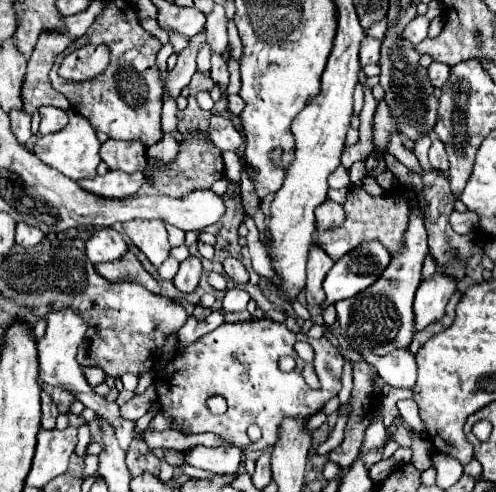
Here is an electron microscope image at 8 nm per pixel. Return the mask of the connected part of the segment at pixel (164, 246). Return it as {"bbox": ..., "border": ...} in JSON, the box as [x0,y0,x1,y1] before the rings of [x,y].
{"bbox":[124,220,170,268],"border":[[[130,220],[124,222],[124,232],[132,240],[134,246],[146,258],[152,262],[154,268],[160,268],[160,264],[168,258],[170,244],[168,244],[168,234],[166,226],[160,220]]]}

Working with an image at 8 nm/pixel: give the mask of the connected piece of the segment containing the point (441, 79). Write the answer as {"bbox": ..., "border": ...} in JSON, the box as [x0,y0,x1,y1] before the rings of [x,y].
{"bbox":[428,62,450,88],"border":[[[432,62],[428,66],[428,78],[432,82],[434,88],[442,88],[444,82],[448,80],[448,74],[450,74],[450,68],[444,66],[444,64],[438,64],[438,62]]]}

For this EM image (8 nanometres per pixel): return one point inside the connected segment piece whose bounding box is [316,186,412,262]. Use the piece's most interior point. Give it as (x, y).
(386, 217)

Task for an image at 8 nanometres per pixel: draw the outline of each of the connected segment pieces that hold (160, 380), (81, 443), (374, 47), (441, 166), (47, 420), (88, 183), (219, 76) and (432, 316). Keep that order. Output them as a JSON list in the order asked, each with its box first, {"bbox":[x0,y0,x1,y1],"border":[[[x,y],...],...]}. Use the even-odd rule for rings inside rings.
[{"bbox":[154,318,344,450],"border":[[[252,318],[234,324],[224,322],[214,332],[180,348],[174,358],[154,374],[154,386],[162,414],[170,418],[174,428],[182,434],[190,436],[212,432],[242,450],[264,450],[276,442],[278,426],[284,418],[310,418],[340,392],[342,366],[344,358],[328,338],[314,340],[304,334],[290,332],[284,324],[276,324],[274,320]],[[298,340],[308,342],[316,352],[314,368],[320,380],[320,390],[308,388],[302,378],[304,360],[294,350]],[[280,356],[292,356],[296,360],[296,368],[292,372],[282,372],[278,368]],[[216,394],[228,404],[228,410],[220,416],[212,414],[208,406],[204,406],[206,400]],[[250,424],[258,424],[262,428],[262,438],[258,442],[252,442],[246,434]]]},{"bbox":[75,423,91,456],"border":[[[84,423],[78,428],[78,443],[75,448],[75,453],[78,454],[79,456],[85,456],[86,449],[90,443],[91,443],[90,430],[88,425]]]},{"bbox":[360,36,380,64],"border":[[[364,36],[364,40],[360,42],[360,64],[378,64],[380,60],[380,40]]]},{"bbox":[428,138,448,172],"border":[[[438,138],[432,142],[432,146],[428,150],[428,160],[434,170],[440,170],[440,172],[448,170],[448,158],[444,154],[444,144]]]},{"bbox":[42,392,58,430],"border":[[[42,392],[42,428],[52,430],[56,424],[56,416],[58,416],[58,408],[52,402],[52,398],[48,398],[46,392]]]},{"bbox":[78,170,144,198],"border":[[[110,170],[106,176],[96,176],[92,180],[84,178],[78,182],[84,190],[104,196],[104,198],[128,198],[138,192],[138,188],[144,184],[142,172],[122,172],[122,170]]]},{"bbox":[212,52,228,97],"border":[[[212,52],[212,80],[214,84],[220,86],[221,96],[224,97],[228,86],[228,68],[226,68],[226,60],[214,52]]]},{"bbox":[414,274,456,332],"border":[[[434,274],[430,280],[422,282],[416,290],[414,298],[414,330],[420,332],[428,324],[440,320],[444,316],[444,308],[450,300],[450,296],[456,290],[456,280]]]}]

